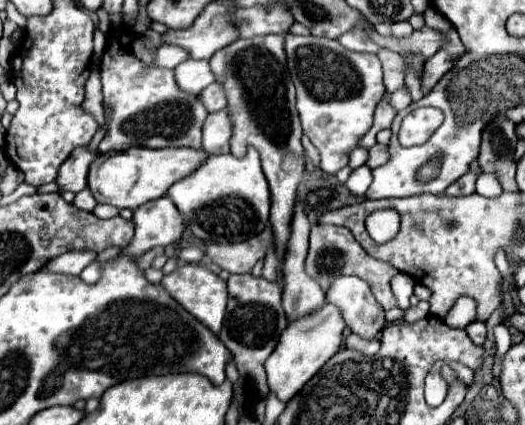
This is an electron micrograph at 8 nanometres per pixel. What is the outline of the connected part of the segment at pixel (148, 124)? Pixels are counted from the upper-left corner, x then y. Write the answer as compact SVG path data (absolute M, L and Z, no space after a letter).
M114 31L110 45L102 57L104 103L112 107L112 121L100 143L100 153L126 151L130 147L200 147L202 123L208 115L196 95L178 89L174 71L150 67L154 53L146 49L140 37Z

